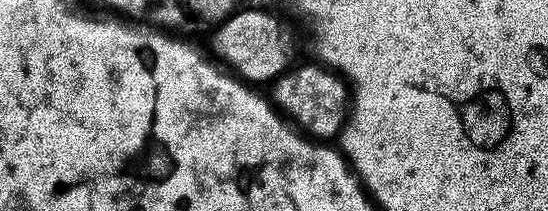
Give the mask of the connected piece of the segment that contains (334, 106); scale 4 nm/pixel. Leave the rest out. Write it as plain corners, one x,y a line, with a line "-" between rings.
319,63
304,64
301,68
293,67
277,76
271,85
270,99
277,109
301,133
307,134
313,141
328,142
339,137
340,129
350,107
350,88
335,71

